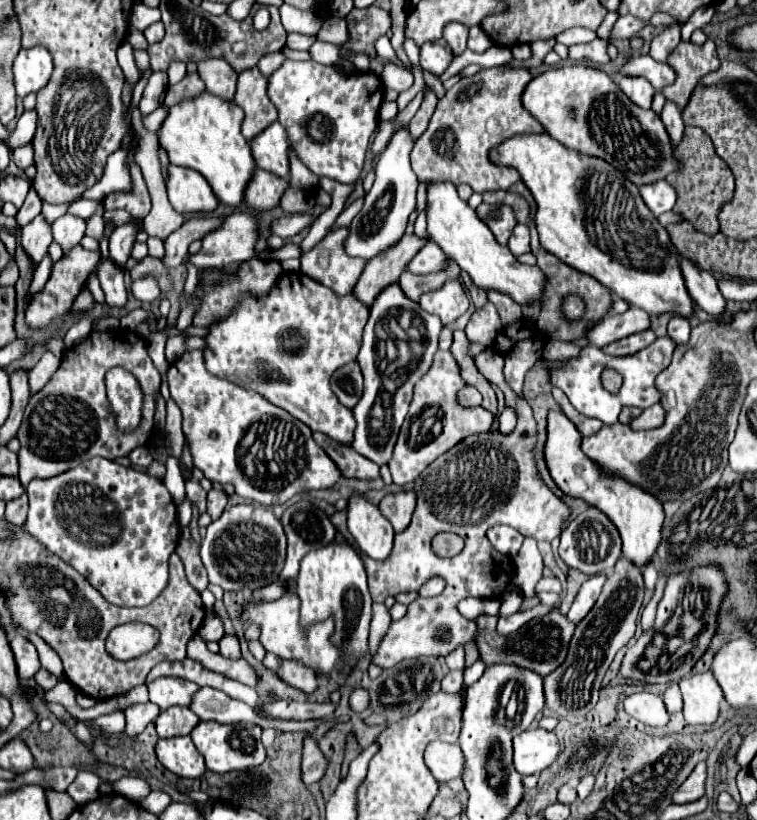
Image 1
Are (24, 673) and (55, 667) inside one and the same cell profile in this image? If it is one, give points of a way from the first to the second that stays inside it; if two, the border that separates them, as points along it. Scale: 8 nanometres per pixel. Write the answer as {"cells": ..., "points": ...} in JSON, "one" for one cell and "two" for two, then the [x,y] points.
{"cells":"two","points":[[25,633],[26,636],[31,640],[31,643],[33,643],[33,645],[35,646],[35,649],[37,649],[38,651],[38,656],[42,668]]}

